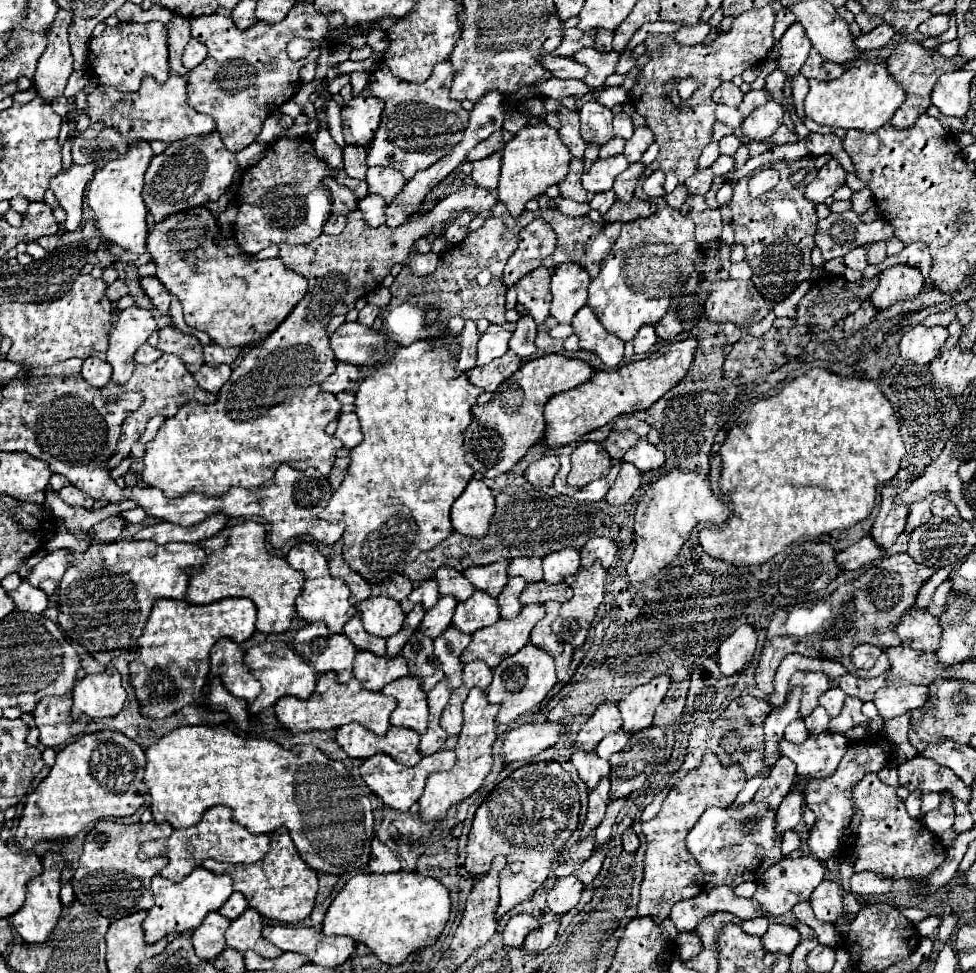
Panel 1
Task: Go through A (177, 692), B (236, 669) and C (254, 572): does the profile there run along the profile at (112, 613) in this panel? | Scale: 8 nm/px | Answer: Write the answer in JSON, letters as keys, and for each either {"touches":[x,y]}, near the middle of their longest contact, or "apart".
{"A":{"touches":[149,615]},"B":"apart","C":{"touches":[196,570]}}

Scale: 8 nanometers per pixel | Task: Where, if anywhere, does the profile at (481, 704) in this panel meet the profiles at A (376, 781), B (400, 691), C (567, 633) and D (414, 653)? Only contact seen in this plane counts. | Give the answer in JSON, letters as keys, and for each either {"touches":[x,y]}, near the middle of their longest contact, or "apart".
{"A":{"touches":[434,772]},"B":"apart","C":"apart","D":"apart"}

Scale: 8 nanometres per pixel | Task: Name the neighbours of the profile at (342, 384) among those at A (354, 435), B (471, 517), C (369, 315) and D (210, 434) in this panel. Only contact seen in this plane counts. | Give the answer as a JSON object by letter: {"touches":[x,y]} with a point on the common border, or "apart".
{"A":"apart","B":"apart","C":"apart","D":{"touches":[325,379]}}

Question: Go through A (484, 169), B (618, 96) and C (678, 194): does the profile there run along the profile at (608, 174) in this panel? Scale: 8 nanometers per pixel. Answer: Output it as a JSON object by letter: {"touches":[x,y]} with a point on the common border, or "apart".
{"A":"apart","B":"apart","C":"apart"}

